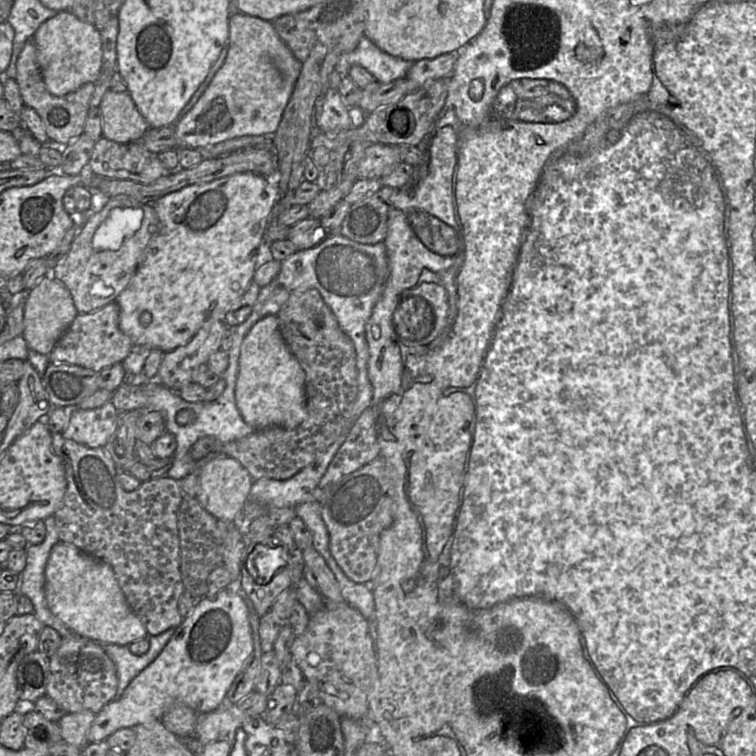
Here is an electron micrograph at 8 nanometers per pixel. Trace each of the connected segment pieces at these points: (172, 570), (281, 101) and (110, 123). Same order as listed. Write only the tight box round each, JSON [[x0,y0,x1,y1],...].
[[52,433,185,636],[174,11,302,148],[99,89,149,143]]

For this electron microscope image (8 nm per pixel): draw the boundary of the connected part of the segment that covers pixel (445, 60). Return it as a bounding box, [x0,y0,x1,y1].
[405,51,459,87]

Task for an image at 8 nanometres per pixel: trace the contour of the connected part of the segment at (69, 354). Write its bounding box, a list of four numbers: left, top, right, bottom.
[48,301,134,372]

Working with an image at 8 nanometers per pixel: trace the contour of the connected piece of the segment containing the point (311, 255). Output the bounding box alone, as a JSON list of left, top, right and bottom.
[231,233,389,428]

